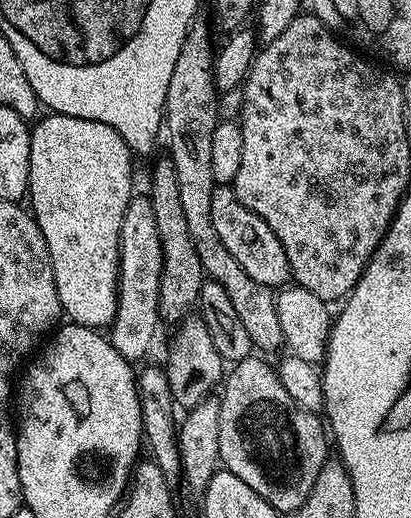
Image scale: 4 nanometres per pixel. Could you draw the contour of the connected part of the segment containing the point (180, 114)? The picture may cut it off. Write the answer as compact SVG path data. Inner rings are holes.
M195 21L190 25L190 31L184 37L184 45L180 45L180 57L176 57L176 65L172 68L172 77L168 80L168 97L166 98L166 113L164 116L164 143L168 148L168 154L172 165L176 165L176 182L180 188L180 205L184 209L184 217L188 221L188 233L192 233L192 245L196 245L196 257L200 257L200 265L207 280L219 283L228 293L228 301L232 301L232 309L236 309L236 317L240 317L240 325L244 325L244 333L250 339L251 344L255 348L258 347L262 351L278 351L283 350L284 344L282 341L282 330L280 329L280 313L276 313L276 291L275 288L268 285L260 285L260 281L252 281L252 277L248 277L248 273L244 273L244 269L240 269L240 265L236 262L236 257L232 257L232 253L228 253L228 248L220 242L220 236L216 233L216 228L212 226L212 193L215 189L215 181L212 177L212 133L216 133L216 125L218 124L218 99L220 92L214 83L214 56L216 54L216 43L210 40L211 28L205 27L201 21Z

